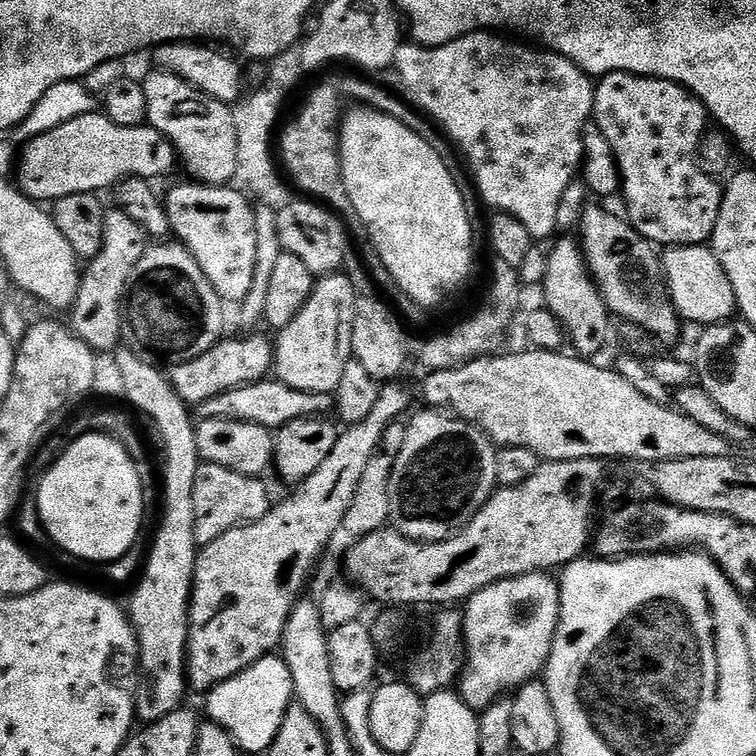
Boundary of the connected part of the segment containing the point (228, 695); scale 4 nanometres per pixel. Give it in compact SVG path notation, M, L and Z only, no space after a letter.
M269 654L263 656L258 662L254 662L246 670L234 674L226 682L222 682L217 688L207 693L208 716L211 723L222 726L231 734L232 741L236 743L237 749L244 752L267 753L268 748L274 742L278 730L282 726L282 718L286 718L286 710L294 703L294 682L290 678L290 670L286 662L279 655Z

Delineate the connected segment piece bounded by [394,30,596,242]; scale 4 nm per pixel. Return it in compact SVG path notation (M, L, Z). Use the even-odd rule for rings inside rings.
M477 30L458 38L454 42L446 42L437 48L425 48L423 44L415 42L401 43L396 55L394 72L400 75L400 80L404 83L405 90L408 91L409 97L407 96L407 99L413 105L423 109L443 129L449 141L462 153L474 180L476 176L474 187L479 199L483 203L485 200L492 207L492 210L496 212L505 212L514 218L518 218L518 222L522 222L522 226L526 226L526 230L530 230L533 241L544 242L540 240L546 239L547 236L553 235L552 237L555 237L558 232L556 227L558 222L558 202L562 202L562 193L566 191L566 186L570 186L570 182L577 179L578 173L582 168L584 159L582 138L584 137L586 125L593 119L592 107L596 97L596 84L593 77L587 76L577 64L570 62L570 58L566 58L560 52L551 51L543 46L533 46L531 43L509 38L507 35L497 34L492 30Z

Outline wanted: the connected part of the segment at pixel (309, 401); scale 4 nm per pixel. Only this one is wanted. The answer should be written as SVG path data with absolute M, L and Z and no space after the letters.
M265 378L253 384L243 384L237 388L231 388L214 398L206 398L206 402L198 405L198 416L200 420L230 418L240 422L254 422L263 428L275 430L286 426L286 422L294 422L294 418L323 416L331 413L333 408L334 396L331 392L294 390L278 379Z

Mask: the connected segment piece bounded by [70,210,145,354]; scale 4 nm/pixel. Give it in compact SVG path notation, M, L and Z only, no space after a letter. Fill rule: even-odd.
M122 210L105 211L104 214L104 245L102 250L83 269L78 294L70 309L70 327L82 342L86 342L97 353L111 353L122 340L122 305L126 282L138 266L142 258L145 245L140 244L142 233L138 222L130 218ZM121 336L121 340L120 340ZM120 340L120 341L119 341Z

